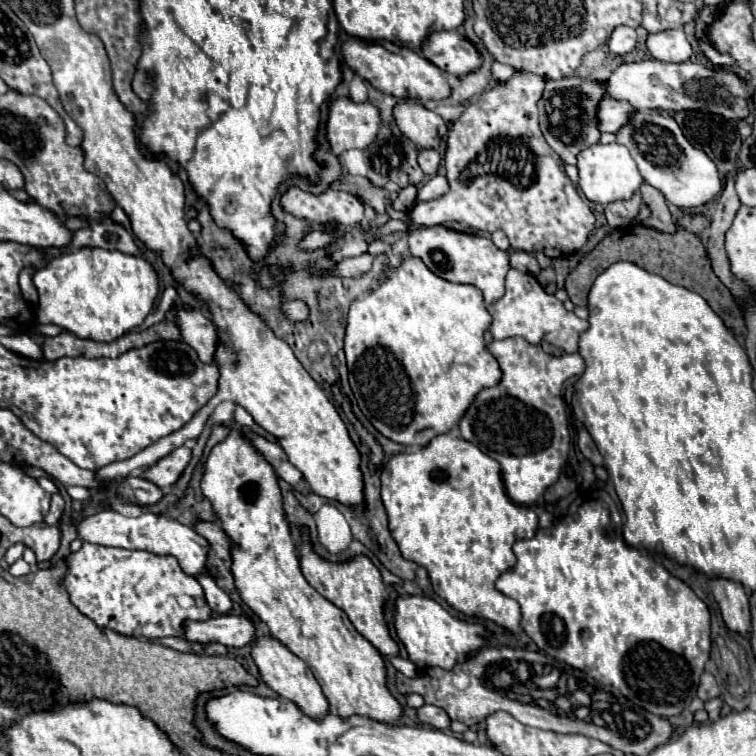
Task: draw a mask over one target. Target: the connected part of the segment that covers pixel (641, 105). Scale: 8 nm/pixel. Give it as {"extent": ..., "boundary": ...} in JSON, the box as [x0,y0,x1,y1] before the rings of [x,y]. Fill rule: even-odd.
{"extent":[605,59,749,121],"boundary":[[[649,59],[639,63],[623,63],[611,73],[605,85],[611,99],[627,101],[635,109],[695,109],[703,113],[719,113],[729,121],[747,117],[749,91],[743,87],[743,81],[733,71],[713,71],[691,61],[663,63],[657,59]]]}

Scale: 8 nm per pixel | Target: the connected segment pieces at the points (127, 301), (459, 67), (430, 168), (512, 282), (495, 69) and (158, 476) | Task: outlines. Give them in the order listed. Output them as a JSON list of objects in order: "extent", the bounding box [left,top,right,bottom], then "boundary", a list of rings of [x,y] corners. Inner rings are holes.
[{"extent":[33,247,159,341],"boundary":[[[97,247],[53,257],[47,267],[33,275],[33,283],[39,291],[37,323],[55,323],[93,341],[113,341],[139,327],[151,313],[159,293],[159,277],[147,259]]]},{"extent":[421,31,481,75],"boundary":[[[435,31],[421,45],[421,55],[445,73],[467,75],[481,65],[477,49],[457,31]]]},{"extent":[417,149,441,175],"boundary":[[[419,149],[417,161],[419,161],[419,167],[423,169],[425,175],[433,175],[433,173],[437,173],[437,169],[439,169],[441,155],[439,155],[437,149]]]},{"extent":[487,269,587,353],"boundary":[[[509,269],[505,287],[507,287],[505,295],[499,301],[487,305],[487,311],[493,315],[493,323],[489,327],[489,333],[493,335],[493,339],[523,337],[531,345],[541,345],[541,341],[547,341],[547,343],[563,349],[565,353],[577,351],[579,333],[583,333],[583,329],[587,329],[585,319],[579,319],[579,317],[575,317],[573,311],[567,311],[563,307],[563,303],[555,295],[549,295],[539,285],[535,275],[531,275],[531,273]]]},{"extent":[491,61,515,83],"boundary":[[[497,61],[491,65],[491,75],[493,75],[493,79],[495,79],[497,83],[505,83],[513,73],[515,73],[515,71],[513,71],[509,65],[499,65]]]},{"extent":[143,447,191,489],"boundary":[[[179,447],[179,449],[171,451],[167,457],[159,459],[155,465],[151,465],[143,473],[143,477],[153,481],[155,485],[159,485],[161,489],[169,489],[179,481],[185,467],[189,465],[189,461],[191,461],[191,449]]]}]

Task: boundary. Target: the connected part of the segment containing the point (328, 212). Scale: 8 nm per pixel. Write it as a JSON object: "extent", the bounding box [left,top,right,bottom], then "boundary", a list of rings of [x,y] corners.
{"extent":[281,185,365,225],"boundary":[[[297,185],[281,195],[281,207],[297,219],[319,225],[355,225],[365,217],[365,205],[347,191],[325,189],[319,195],[303,191]]]}

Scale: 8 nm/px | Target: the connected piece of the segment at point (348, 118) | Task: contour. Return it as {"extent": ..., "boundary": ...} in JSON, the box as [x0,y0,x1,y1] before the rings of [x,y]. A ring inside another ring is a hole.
{"extent":[325,97,379,155],"boundary":[[[339,97],[329,105],[325,137],[331,153],[341,155],[347,149],[365,149],[379,131],[379,111],[369,101],[353,103]]]}

